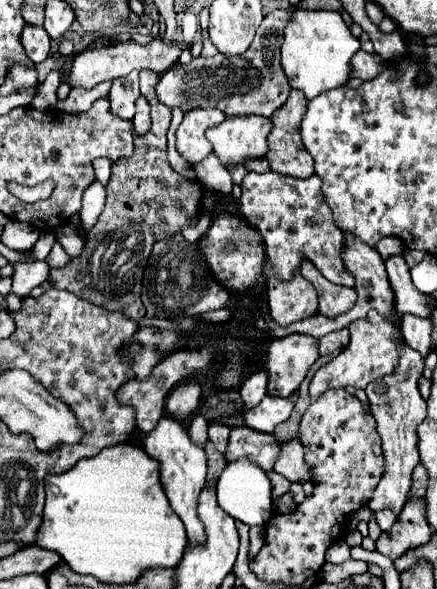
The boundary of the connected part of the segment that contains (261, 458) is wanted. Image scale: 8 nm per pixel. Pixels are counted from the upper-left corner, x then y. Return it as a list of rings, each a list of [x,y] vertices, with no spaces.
[[[245,426],[231,428],[227,460],[237,460],[245,456],[257,462],[265,472],[269,472],[273,470],[279,452],[281,452],[281,442],[275,438],[275,434],[253,432],[253,428],[245,428]]]

